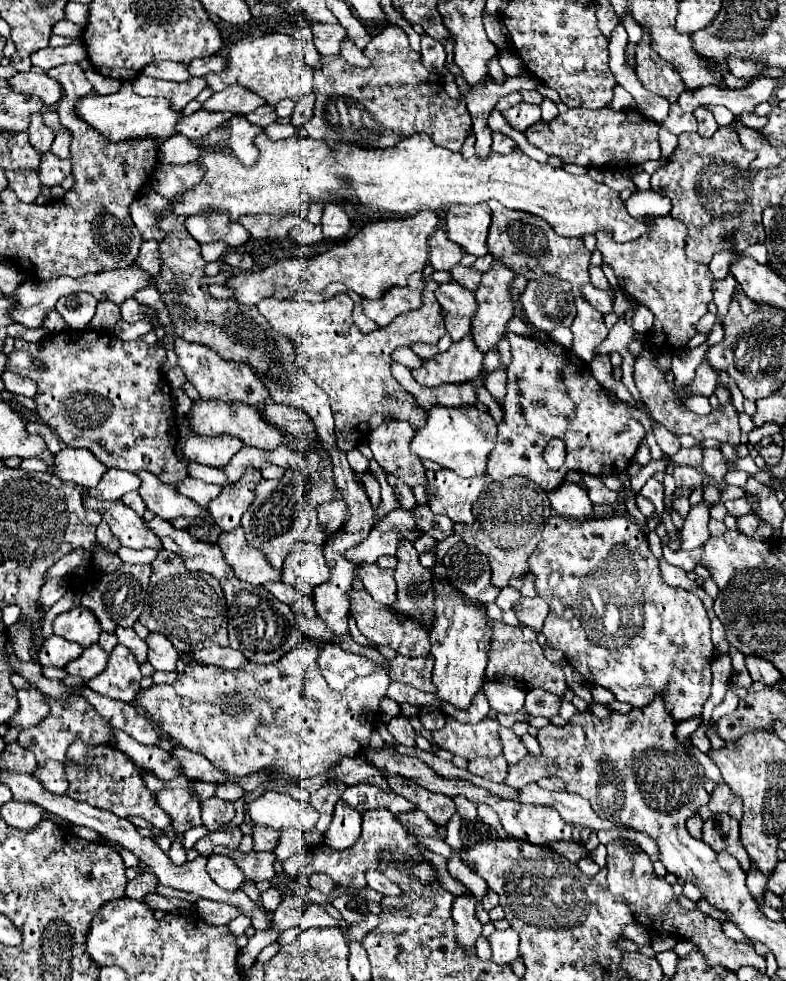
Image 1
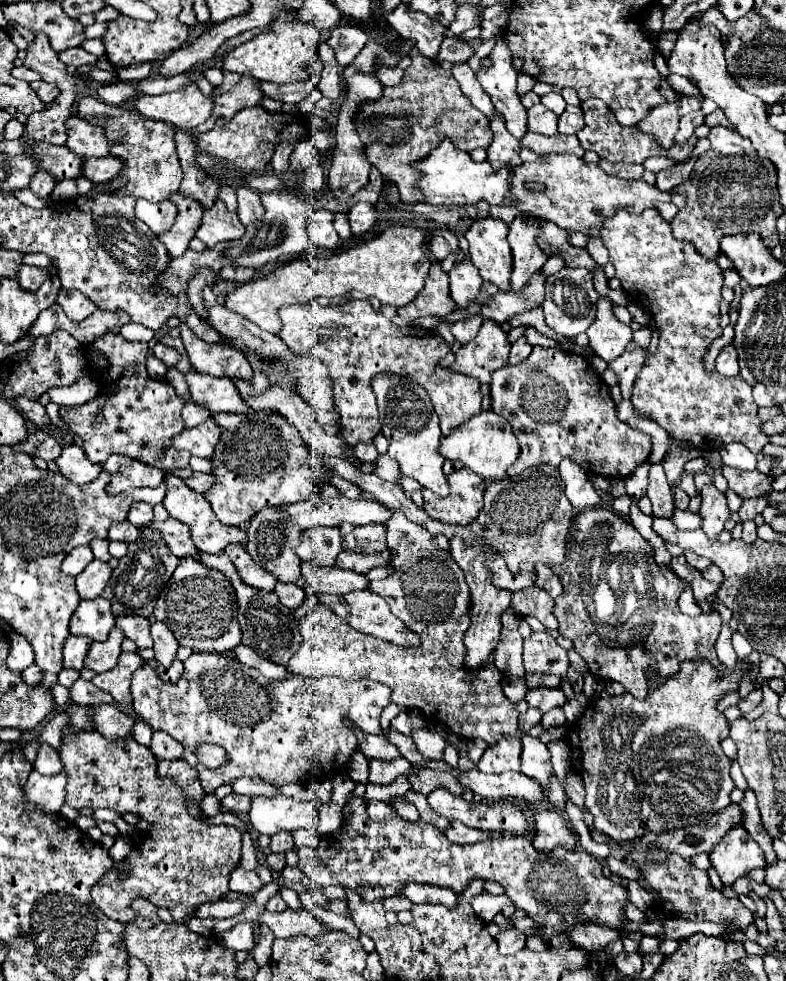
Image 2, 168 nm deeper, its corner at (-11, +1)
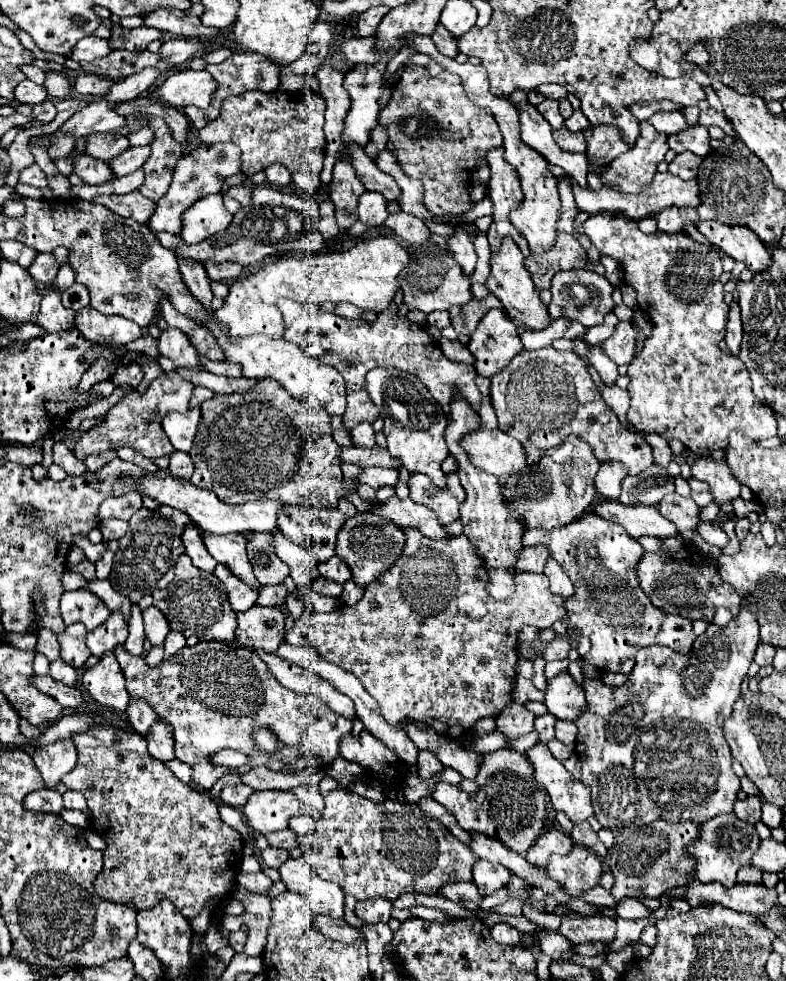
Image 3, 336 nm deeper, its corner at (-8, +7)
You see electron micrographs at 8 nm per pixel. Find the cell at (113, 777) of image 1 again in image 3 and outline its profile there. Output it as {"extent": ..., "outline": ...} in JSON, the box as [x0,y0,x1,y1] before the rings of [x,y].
{"extent":[62,727,244,919],"outline":[[[106,727],[74,735],[72,741],[76,741],[78,763],[62,777],[62,783],[86,797],[88,811],[92,813],[90,827],[106,841],[102,851],[104,869],[94,881],[96,893],[108,901],[124,905],[134,903],[138,911],[152,909],[158,901],[168,899],[186,919],[196,917],[204,907],[214,910],[214,919],[222,917],[224,903],[234,893],[236,877],[240,873],[244,839],[236,829],[222,823],[214,799],[208,793],[184,785],[162,761],[152,759],[144,745],[144,737],[138,733]]]}

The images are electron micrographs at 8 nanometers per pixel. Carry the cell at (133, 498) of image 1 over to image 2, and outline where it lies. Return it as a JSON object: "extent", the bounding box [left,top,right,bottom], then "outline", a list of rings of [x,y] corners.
{"extent":[129,503,153,525],"outline":[[[133,503],[129,509],[129,521],[135,525],[143,525],[153,521],[153,505],[149,503]]]}

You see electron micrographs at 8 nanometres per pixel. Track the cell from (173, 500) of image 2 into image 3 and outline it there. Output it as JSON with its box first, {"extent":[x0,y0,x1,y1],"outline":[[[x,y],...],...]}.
{"extent":[204,533,260,591],"outline":[[[204,533],[204,543],[210,551],[210,555],[226,565],[232,575],[236,575],[242,583],[250,585],[252,589],[260,591],[260,583],[256,581],[252,573],[252,565],[246,557],[246,539],[238,533],[226,533],[220,537],[212,537],[212,533]]]}

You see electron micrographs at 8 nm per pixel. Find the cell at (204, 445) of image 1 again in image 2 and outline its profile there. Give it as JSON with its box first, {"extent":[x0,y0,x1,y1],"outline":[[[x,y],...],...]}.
{"extent":[173,419,221,459],"outline":[[[207,419],[205,423],[185,429],[181,435],[173,439],[173,445],[177,449],[189,451],[191,455],[211,459],[215,453],[215,445],[221,441],[221,429],[213,419]]]}

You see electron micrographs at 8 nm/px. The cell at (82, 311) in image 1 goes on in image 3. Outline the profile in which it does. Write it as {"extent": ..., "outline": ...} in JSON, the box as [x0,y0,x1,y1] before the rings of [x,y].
{"extent":[62,283,90,311],"outline":[[[80,283],[68,287],[62,291],[62,303],[64,307],[68,309],[74,309],[74,311],[80,311],[84,309],[86,305],[90,305],[90,295],[88,295],[88,289]]]}

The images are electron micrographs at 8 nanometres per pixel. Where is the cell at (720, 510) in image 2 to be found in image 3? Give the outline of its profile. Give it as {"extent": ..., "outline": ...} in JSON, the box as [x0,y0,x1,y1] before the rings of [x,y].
{"extent":[692,455,742,505],"outline":[[[704,455],[702,459],[696,459],[692,463],[692,477],[706,481],[710,485],[714,501],[720,505],[740,495],[742,485],[732,475],[732,469],[728,467],[728,463],[716,461],[710,455]]]}

